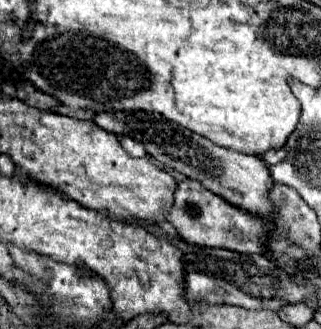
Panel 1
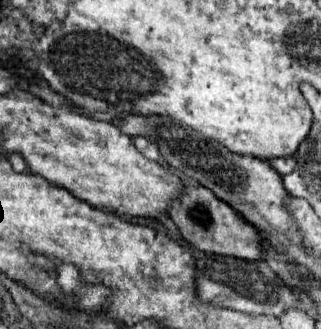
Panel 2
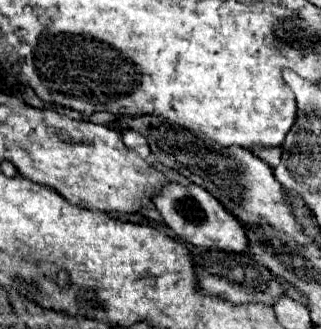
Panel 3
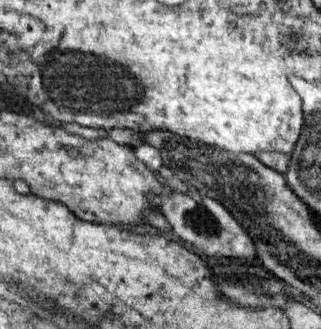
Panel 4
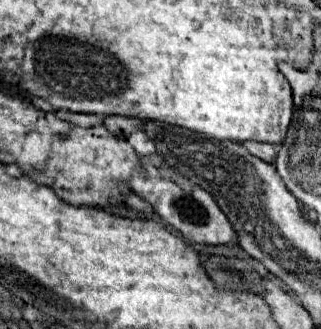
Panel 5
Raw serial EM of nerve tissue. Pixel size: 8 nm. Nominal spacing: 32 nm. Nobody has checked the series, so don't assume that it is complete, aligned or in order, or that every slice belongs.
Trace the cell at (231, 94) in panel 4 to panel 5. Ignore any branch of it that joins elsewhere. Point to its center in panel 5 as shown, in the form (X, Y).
(206, 58)

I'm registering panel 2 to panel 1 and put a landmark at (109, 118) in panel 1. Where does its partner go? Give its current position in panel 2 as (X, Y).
(123, 119)

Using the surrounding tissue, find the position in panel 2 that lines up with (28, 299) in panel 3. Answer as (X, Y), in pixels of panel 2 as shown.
(33, 296)

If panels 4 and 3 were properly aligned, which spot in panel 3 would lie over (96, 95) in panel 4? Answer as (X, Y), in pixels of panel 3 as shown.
(88, 80)

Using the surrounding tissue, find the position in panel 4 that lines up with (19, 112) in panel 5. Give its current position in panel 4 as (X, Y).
(28, 129)

